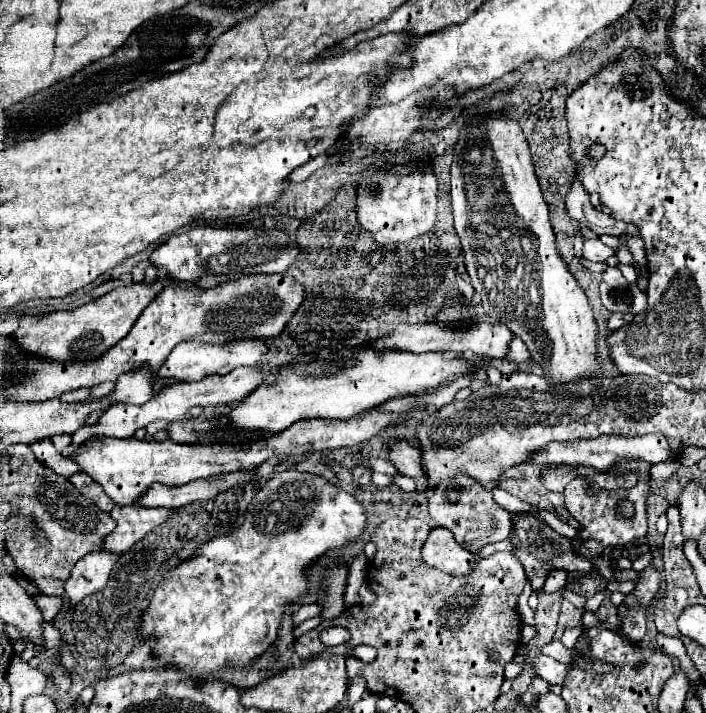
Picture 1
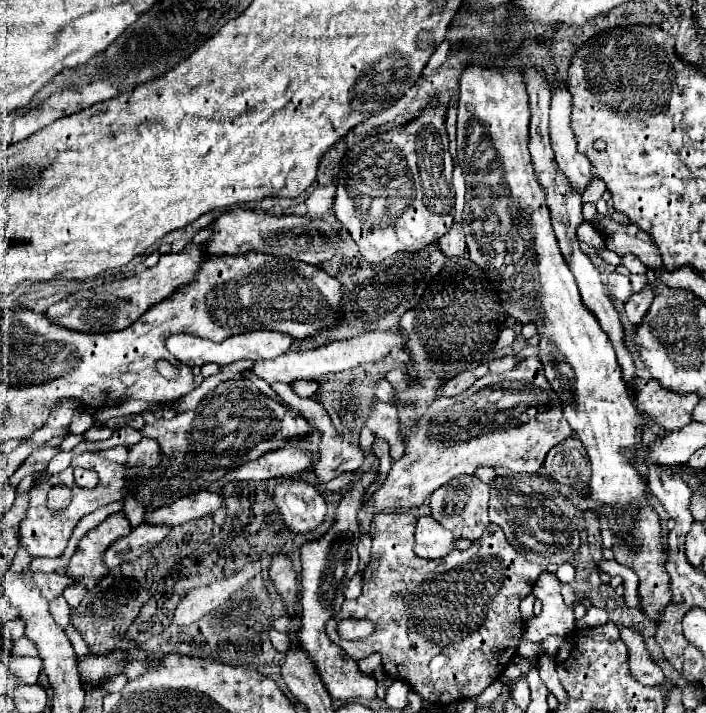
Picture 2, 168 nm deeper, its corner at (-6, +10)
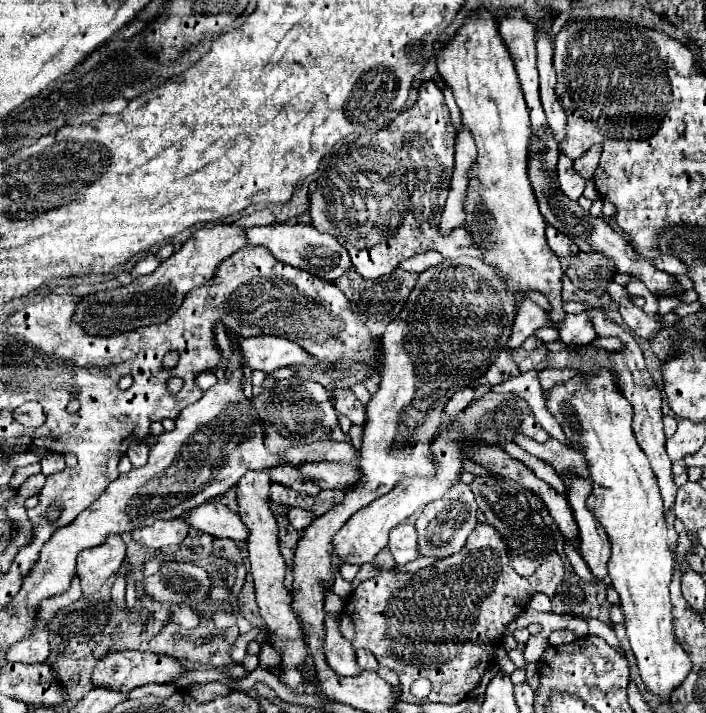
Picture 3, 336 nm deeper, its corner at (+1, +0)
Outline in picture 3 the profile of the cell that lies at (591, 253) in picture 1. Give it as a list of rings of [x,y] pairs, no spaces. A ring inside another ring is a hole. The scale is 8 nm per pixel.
[[[546,226],[546,238],[548,238],[548,246],[554,250],[556,256],[564,258],[568,254],[576,254],[578,246],[574,242],[570,242],[570,238],[566,234],[560,234],[556,228]]]

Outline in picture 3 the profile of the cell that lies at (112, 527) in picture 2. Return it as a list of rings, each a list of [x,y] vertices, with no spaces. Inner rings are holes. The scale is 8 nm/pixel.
[[[112,534],[104,546],[96,546],[92,550],[80,552],[78,558],[78,576],[82,580],[82,592],[94,594],[102,588],[102,584],[118,572],[126,556],[126,542]]]

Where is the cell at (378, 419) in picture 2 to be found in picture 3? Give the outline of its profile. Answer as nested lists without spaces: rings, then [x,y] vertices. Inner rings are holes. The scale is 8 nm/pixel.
[[[334,388],[332,402],[340,414],[346,414],[352,420],[352,424],[364,424],[364,406],[350,388]]]

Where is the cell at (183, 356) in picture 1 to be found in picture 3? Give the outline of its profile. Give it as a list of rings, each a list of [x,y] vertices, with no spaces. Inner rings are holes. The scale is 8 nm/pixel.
[[[252,336],[240,340],[246,364],[252,370],[272,372],[276,368],[302,364],[310,354],[296,342],[280,336]]]

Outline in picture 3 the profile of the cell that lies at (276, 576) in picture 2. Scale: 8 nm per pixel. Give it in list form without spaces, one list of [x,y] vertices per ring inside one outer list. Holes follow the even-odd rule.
[[[256,470],[256,472],[248,472],[244,474],[244,478],[240,478],[238,488],[236,488],[236,498],[238,498],[238,514],[242,518],[242,522],[248,526],[250,530],[250,538],[246,542],[248,552],[250,552],[250,572],[254,578],[254,588],[256,588],[256,602],[260,608],[260,614],[266,622],[266,626],[272,632],[272,642],[274,646],[280,650],[280,680],[302,692],[306,688],[302,674],[298,672],[298,666],[302,666],[310,654],[308,646],[302,640],[302,630],[300,624],[290,608],[290,592],[284,586],[284,574],[286,574],[286,562],[280,556],[280,548],[278,548],[278,526],[276,526],[276,518],[268,506],[268,490],[270,490],[270,476],[264,470]]]

